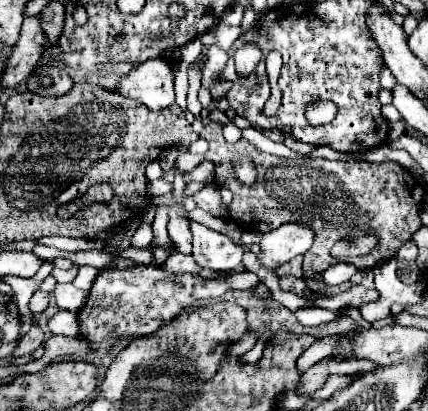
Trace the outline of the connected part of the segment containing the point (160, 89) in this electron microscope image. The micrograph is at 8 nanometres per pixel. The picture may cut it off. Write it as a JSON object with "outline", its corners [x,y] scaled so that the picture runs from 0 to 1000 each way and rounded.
{"outline":[[[346,144],[276,202],[276,226],[332,246],[360,270],[388,265],[411,246],[402,163],[379,144]]]}

